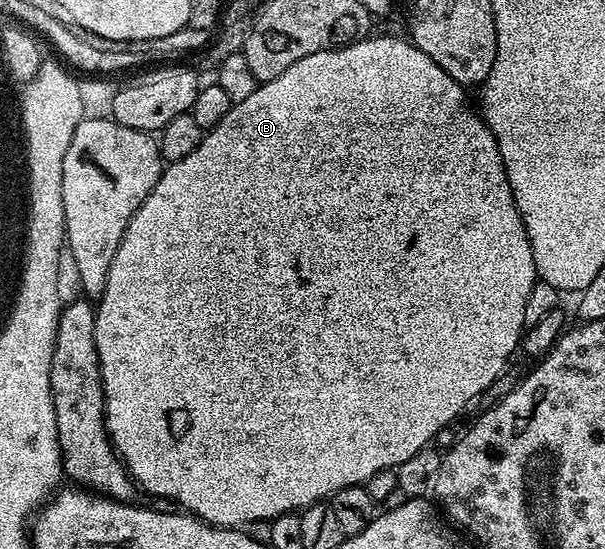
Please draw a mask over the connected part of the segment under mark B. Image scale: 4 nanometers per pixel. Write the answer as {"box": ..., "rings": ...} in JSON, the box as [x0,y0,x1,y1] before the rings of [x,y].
{"box":[94,36,539,528],"rings":[[[367,36],[352,42],[348,46],[339,46],[337,50],[316,52],[312,56],[304,56],[304,60],[296,60],[292,68],[280,72],[276,80],[268,80],[259,84],[252,96],[233,103],[229,112],[211,130],[205,131],[196,148],[196,152],[184,156],[184,160],[169,163],[163,169],[156,188],[140,204],[140,208],[132,216],[124,236],[120,240],[120,248],[112,260],[112,268],[108,272],[106,287],[102,289],[100,301],[94,312],[96,328],[96,352],[102,373],[102,386],[106,389],[106,431],[110,434],[110,443],[118,451],[118,456],[126,466],[130,477],[139,487],[142,486],[150,494],[158,498],[171,498],[179,502],[185,513],[208,522],[219,528],[242,528],[247,522],[262,519],[273,520],[280,514],[288,514],[299,508],[311,506],[314,502],[329,499],[336,491],[345,486],[360,486],[366,483],[373,474],[381,470],[392,470],[404,464],[422,449],[429,447],[437,439],[439,432],[451,425],[453,418],[462,414],[462,409],[469,402],[485,395],[495,378],[507,369],[506,361],[519,349],[522,335],[526,329],[524,324],[524,304],[528,304],[535,282],[539,281],[536,272],[536,260],[532,260],[532,244],[528,232],[524,228],[524,220],[520,220],[520,212],[514,203],[514,197],[508,184],[508,176],[504,172],[502,157],[498,151],[496,140],[486,126],[481,113],[470,107],[466,99],[467,91],[432,56],[428,56],[413,41],[402,38],[374,38]]]}

